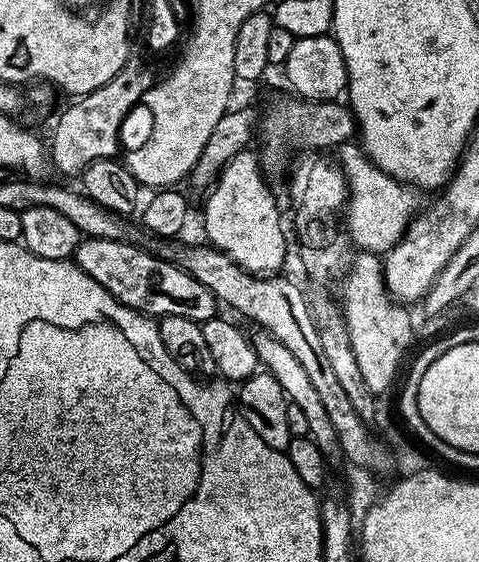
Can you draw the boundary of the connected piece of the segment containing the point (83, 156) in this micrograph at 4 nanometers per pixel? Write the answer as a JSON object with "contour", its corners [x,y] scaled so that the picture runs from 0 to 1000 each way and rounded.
{"contour":[[[265,107],[263,117],[217,155],[200,162],[173,165],[121,208],[113,222],[113,238],[100,244],[100,279],[129,308],[169,311],[180,299],[209,283],[244,281],[246,242],[255,237],[255,221],[280,185],[299,178],[301,167],[319,155],[326,132],[296,109]]]}

